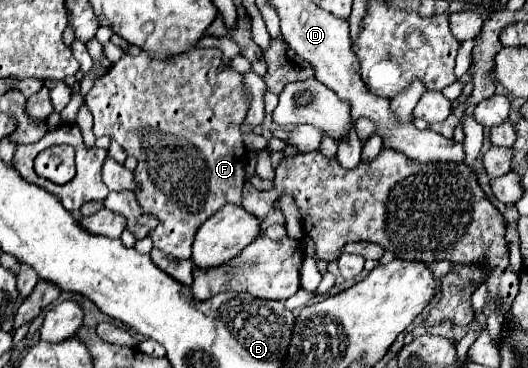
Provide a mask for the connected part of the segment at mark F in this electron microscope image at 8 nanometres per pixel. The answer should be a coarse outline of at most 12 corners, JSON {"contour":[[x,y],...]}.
{"contour":[[123,54],[85,96],[137,160],[153,246],[241,206],[243,76]]}

